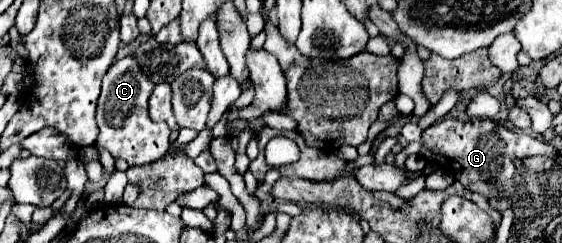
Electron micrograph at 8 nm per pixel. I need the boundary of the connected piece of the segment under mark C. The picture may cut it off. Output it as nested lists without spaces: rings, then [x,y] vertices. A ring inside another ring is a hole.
[[[132,55],[114,61],[114,65],[104,75],[102,93],[98,99],[98,149],[108,149],[114,159],[124,159],[128,165],[154,163],[166,154],[170,146],[171,130],[166,123],[154,122],[148,115],[148,97],[152,89],[154,83],[142,73],[138,61]]]

